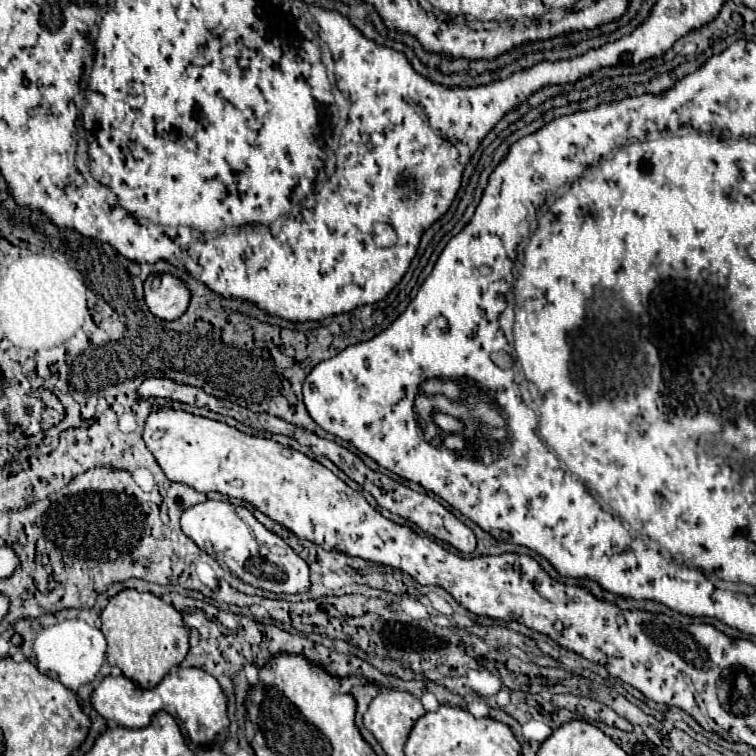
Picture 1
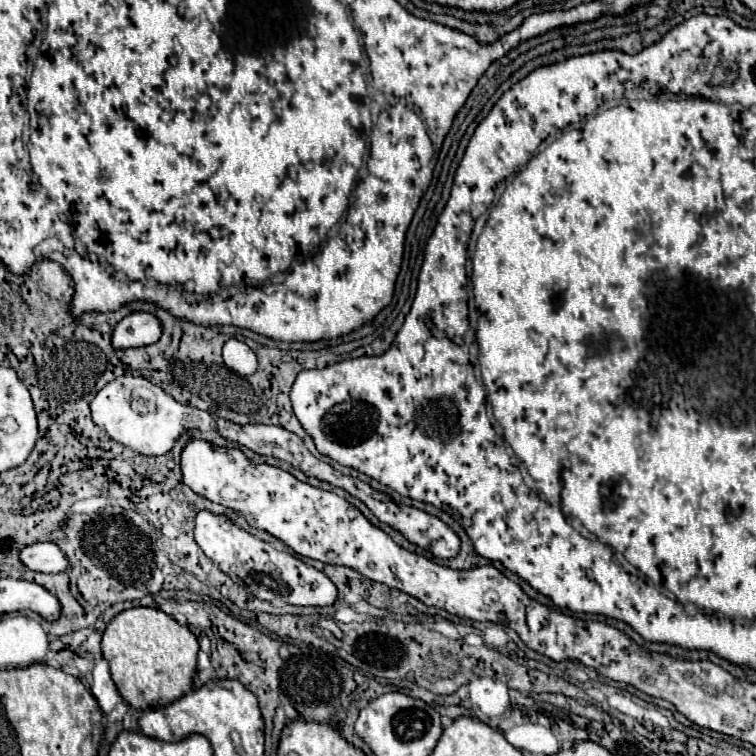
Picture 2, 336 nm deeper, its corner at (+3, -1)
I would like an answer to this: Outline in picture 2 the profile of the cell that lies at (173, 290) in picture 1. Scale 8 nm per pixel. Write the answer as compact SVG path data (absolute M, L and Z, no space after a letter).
M134 311L116 325L112 341L116 349L146 347L158 341L160 335L162 335L162 323L156 315L146 311Z

